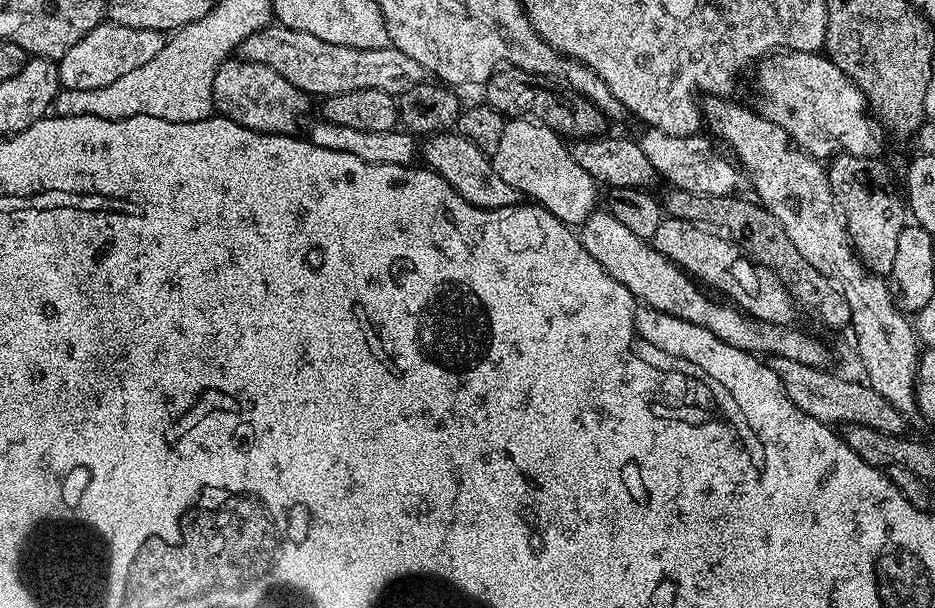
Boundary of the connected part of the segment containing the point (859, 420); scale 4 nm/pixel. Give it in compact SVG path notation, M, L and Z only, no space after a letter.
M781 356L771 357L770 366L774 370L774 374L778 374L778 378L782 382L786 394L794 402L794 406L798 406L798 410L802 410L802 414L806 414L818 422L829 426L861 424L870 426L879 432L885 432L890 436L899 436L905 431L906 417L897 408L890 406L890 402L886 402L886 398L882 398L882 394L869 388L867 383L855 384L854 381L847 380L844 376L835 376L834 373L828 372L829 370L824 368L806 366L802 362L794 362L790 358Z

